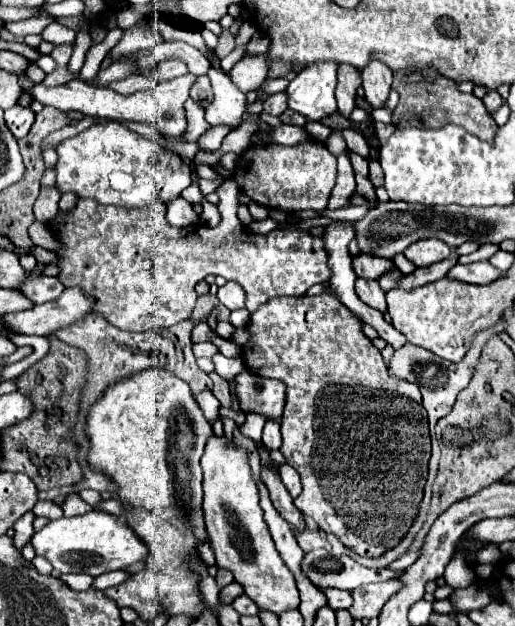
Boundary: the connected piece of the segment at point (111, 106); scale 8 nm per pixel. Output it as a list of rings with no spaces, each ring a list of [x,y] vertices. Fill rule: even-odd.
[[[185,74],[167,82],[159,82],[155,90],[145,90],[145,92],[135,92],[129,96],[117,94],[111,88],[93,88],[81,80],[71,80],[63,86],[49,88],[45,84],[35,84],[29,90],[25,90],[33,100],[41,102],[43,106],[53,106],[61,112],[81,112],[85,116],[95,116],[95,118],[107,118],[107,120],[131,120],[131,122],[147,122],[165,136],[177,138],[187,130],[187,120],[185,120],[185,110],[183,102],[189,98],[189,90],[195,84],[199,76],[195,74]]]

